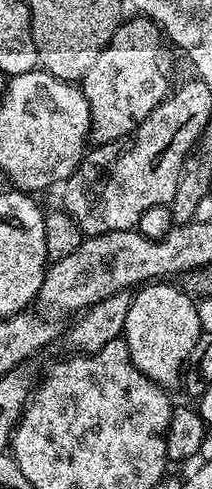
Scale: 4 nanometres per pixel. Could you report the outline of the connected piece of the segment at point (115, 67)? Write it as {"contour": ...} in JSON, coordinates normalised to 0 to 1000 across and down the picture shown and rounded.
{"contour":[[[632,37],[575,45],[533,82],[467,108],[448,133],[410,141],[373,170],[420,217],[420,274],[458,297],[623,276],[807,186],[797,153],[778,147],[778,104],[759,98],[759,55],[708,39]]]}

